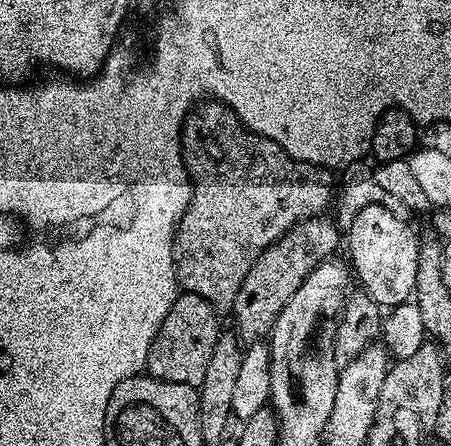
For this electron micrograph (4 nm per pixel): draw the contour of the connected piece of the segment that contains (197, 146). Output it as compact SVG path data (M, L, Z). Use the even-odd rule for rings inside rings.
M201 102L194 107L193 111L185 117L185 124L181 127L181 160L185 164L185 170L189 173L189 183L192 185L192 192L189 198L189 205L185 208L183 218L177 224L177 232L173 235L173 268L177 272L177 283L182 289L199 298L203 298L219 314L232 313L233 303L239 294L239 286L243 286L243 278L247 278L247 270L255 266L255 258L267 250L280 236L287 234L302 220L318 216L330 207L335 196L334 173L327 168L320 168L318 164L308 164L302 160L296 160L286 154L273 140L268 140L262 136L256 136L249 131L244 124L238 120L237 115L232 112L227 105L220 102Z

